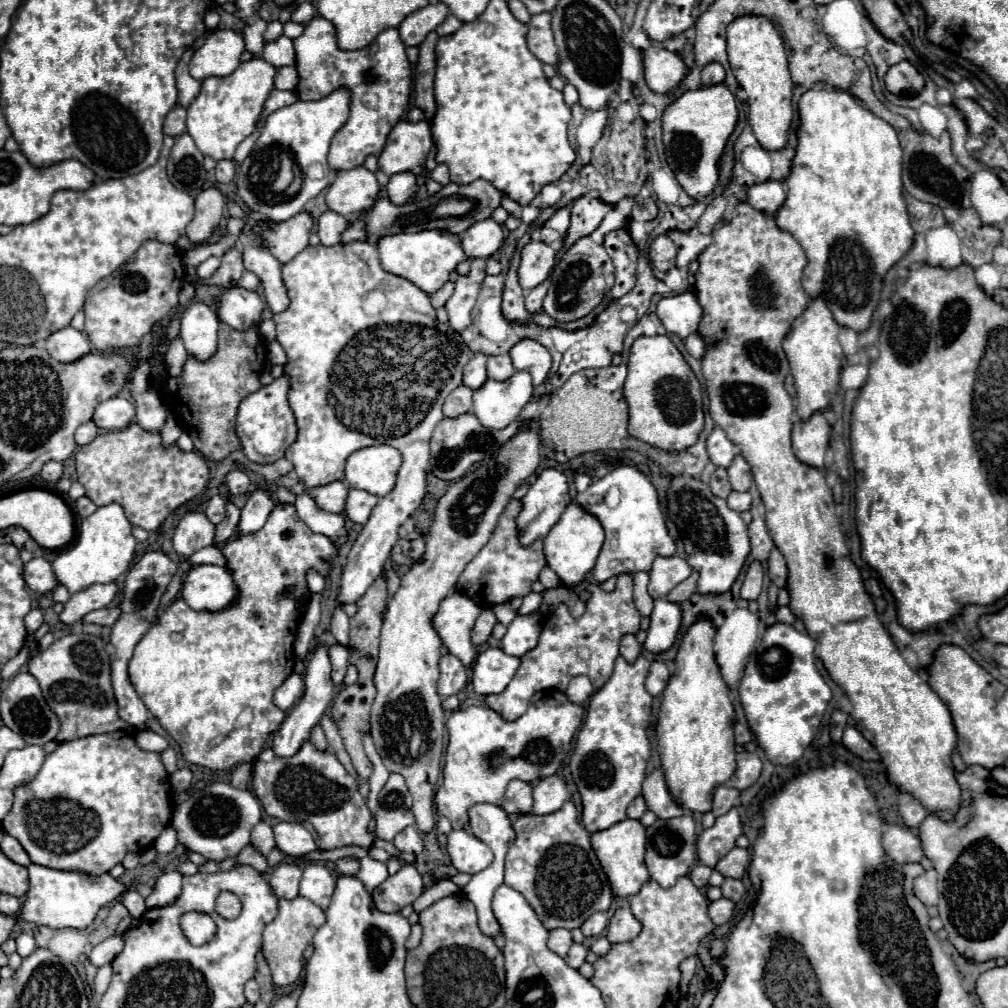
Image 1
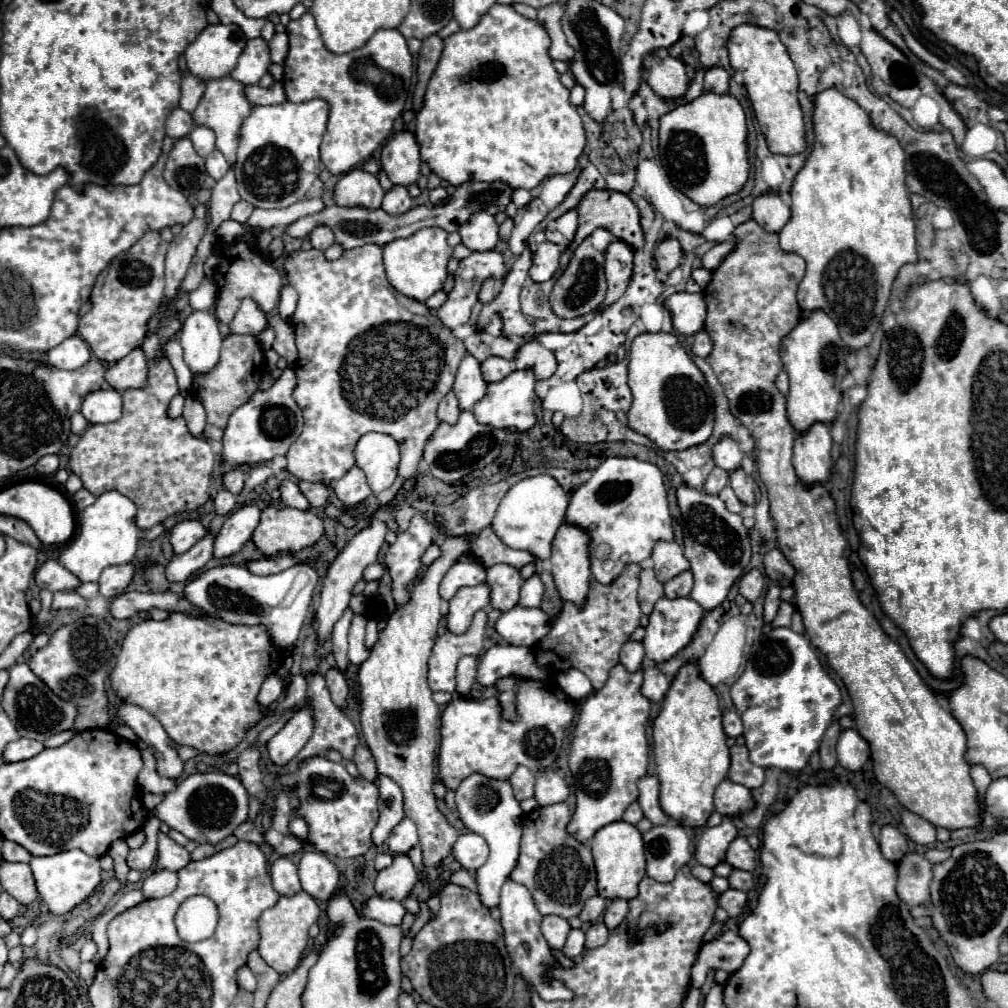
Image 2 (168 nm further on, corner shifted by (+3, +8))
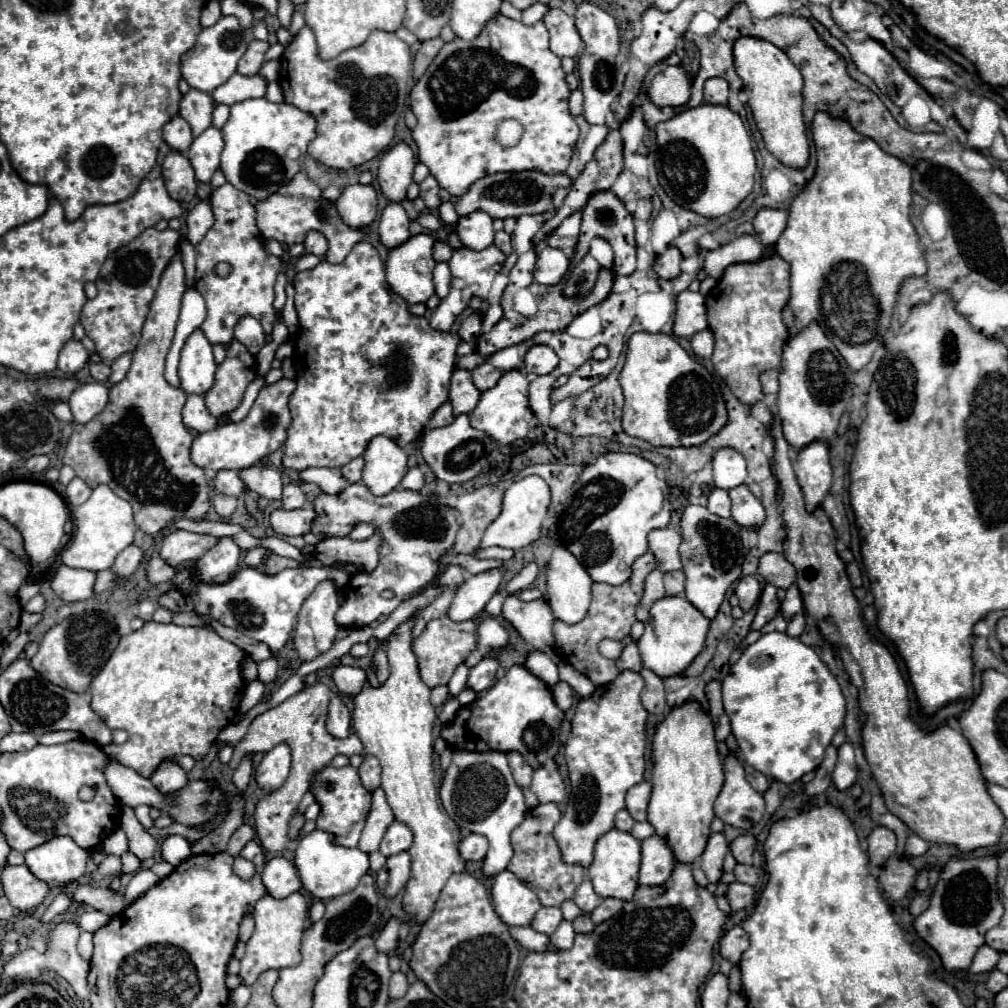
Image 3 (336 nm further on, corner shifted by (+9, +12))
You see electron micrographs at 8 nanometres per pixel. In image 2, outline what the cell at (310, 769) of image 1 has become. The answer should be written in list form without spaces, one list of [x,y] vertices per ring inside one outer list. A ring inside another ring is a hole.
[[[321,756],[305,760],[295,774],[283,776],[279,780],[285,786],[295,786],[297,796],[301,800],[301,804],[299,804],[299,816],[307,820],[307,824],[309,824],[309,842],[319,852],[325,852],[325,854],[337,856],[337,858],[357,858],[357,856],[363,856],[373,846],[371,832],[373,832],[373,828],[377,824],[377,818],[379,818],[379,810],[377,810],[379,792],[377,792],[377,786],[373,782],[367,782],[363,778],[353,778],[345,770],[343,764],[329,762],[327,758],[321,758]]]

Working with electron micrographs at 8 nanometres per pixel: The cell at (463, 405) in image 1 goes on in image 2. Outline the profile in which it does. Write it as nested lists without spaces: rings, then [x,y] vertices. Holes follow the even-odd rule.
[[[449,392],[441,402],[439,402],[439,410],[437,410],[437,416],[441,422],[447,422],[447,424],[455,424],[457,418],[459,418],[459,402],[455,398],[453,392]]]

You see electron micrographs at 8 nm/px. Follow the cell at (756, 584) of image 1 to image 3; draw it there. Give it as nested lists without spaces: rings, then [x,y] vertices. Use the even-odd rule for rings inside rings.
[[[743,576],[735,588],[735,594],[739,598],[739,606],[747,612],[757,602],[757,598],[761,594],[761,586],[755,576]]]

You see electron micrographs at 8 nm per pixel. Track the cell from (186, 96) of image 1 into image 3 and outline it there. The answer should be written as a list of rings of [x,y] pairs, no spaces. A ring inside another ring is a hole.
[[[191,88],[179,102],[179,114],[191,124],[193,136],[199,136],[203,130],[211,126],[213,108],[215,108],[215,102],[211,94],[205,94],[195,88]]]

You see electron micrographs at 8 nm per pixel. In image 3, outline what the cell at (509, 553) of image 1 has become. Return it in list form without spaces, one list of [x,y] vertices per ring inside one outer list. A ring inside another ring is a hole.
[[[491,546],[491,548],[485,548],[485,550],[479,550],[477,556],[479,558],[497,558],[497,560],[509,560],[513,558],[513,550],[509,548],[499,548],[499,546]]]

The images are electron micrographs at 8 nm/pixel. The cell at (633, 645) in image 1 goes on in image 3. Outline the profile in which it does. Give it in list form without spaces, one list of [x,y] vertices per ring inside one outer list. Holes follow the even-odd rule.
[[[631,642],[623,648],[621,656],[617,658],[617,668],[619,670],[633,670],[633,672],[639,672],[641,668],[641,660],[639,660],[639,650],[637,650],[637,644]]]

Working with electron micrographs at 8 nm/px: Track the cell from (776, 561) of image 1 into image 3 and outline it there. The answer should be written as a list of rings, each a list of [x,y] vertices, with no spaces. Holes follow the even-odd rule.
[[[767,552],[759,560],[759,574],[777,588],[789,588],[795,582],[795,568],[785,560],[783,554]]]

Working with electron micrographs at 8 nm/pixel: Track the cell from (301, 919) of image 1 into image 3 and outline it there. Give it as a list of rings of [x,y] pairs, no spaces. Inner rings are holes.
[[[293,892],[291,896],[281,898],[281,900],[273,896],[263,896],[255,904],[253,918],[255,918],[255,932],[247,942],[247,950],[241,960],[241,972],[239,972],[245,986],[251,986],[255,978],[269,968],[279,970],[279,968],[299,964],[301,960],[299,944],[301,944],[301,936],[305,930],[305,922],[309,918],[309,904],[301,892]]]

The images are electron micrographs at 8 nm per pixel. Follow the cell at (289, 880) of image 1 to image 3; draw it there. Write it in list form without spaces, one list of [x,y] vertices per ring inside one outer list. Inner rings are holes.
[[[277,856],[265,864],[263,870],[263,884],[267,892],[275,898],[287,898],[289,894],[301,888],[301,880],[297,876],[297,868],[291,860]]]

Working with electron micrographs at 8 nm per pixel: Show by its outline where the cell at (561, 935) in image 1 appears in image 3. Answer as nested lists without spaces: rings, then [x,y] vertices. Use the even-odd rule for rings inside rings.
[[[541,908],[535,914],[535,918],[531,922],[531,928],[537,930],[537,932],[541,932],[541,934],[551,936],[555,932],[555,928],[559,926],[561,920],[563,920],[563,916],[561,916],[559,908]]]

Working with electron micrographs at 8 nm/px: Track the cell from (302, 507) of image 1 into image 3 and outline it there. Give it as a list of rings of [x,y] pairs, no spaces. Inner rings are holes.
[[[249,466],[241,470],[241,478],[245,480],[247,488],[257,492],[267,500],[281,500],[283,496],[283,482],[277,470],[269,466]]]

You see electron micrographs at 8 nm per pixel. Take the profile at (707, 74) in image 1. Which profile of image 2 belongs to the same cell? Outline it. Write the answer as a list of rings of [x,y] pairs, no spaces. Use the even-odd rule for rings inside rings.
[[[711,68],[705,74],[705,90],[713,94],[727,94],[729,74],[723,68]]]

